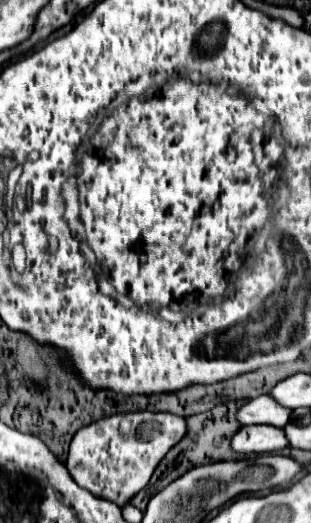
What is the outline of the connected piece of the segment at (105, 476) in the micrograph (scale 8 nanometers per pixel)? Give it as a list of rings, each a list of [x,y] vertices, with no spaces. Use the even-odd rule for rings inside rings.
[[[124,412],[100,418],[74,434],[66,468],[78,486],[90,490],[98,498],[124,506],[150,482],[150,476],[164,454],[176,446],[186,432],[186,418],[170,412]],[[122,420],[132,422],[132,428],[126,436],[120,434]]]

